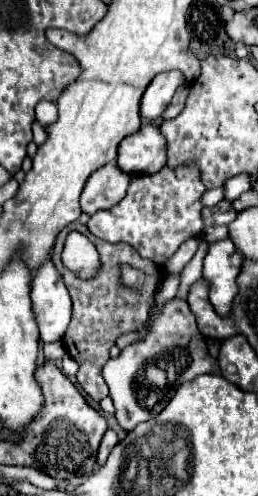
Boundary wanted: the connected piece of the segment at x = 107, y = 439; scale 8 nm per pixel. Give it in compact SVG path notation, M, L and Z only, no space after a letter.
M108 430L108 432L104 434L102 444L100 444L100 450L98 450L98 458L96 458L96 464L98 464L98 466L102 466L102 464L106 462L110 450L112 450L116 444L118 444L118 436L116 436L116 432L114 432L114 430Z

